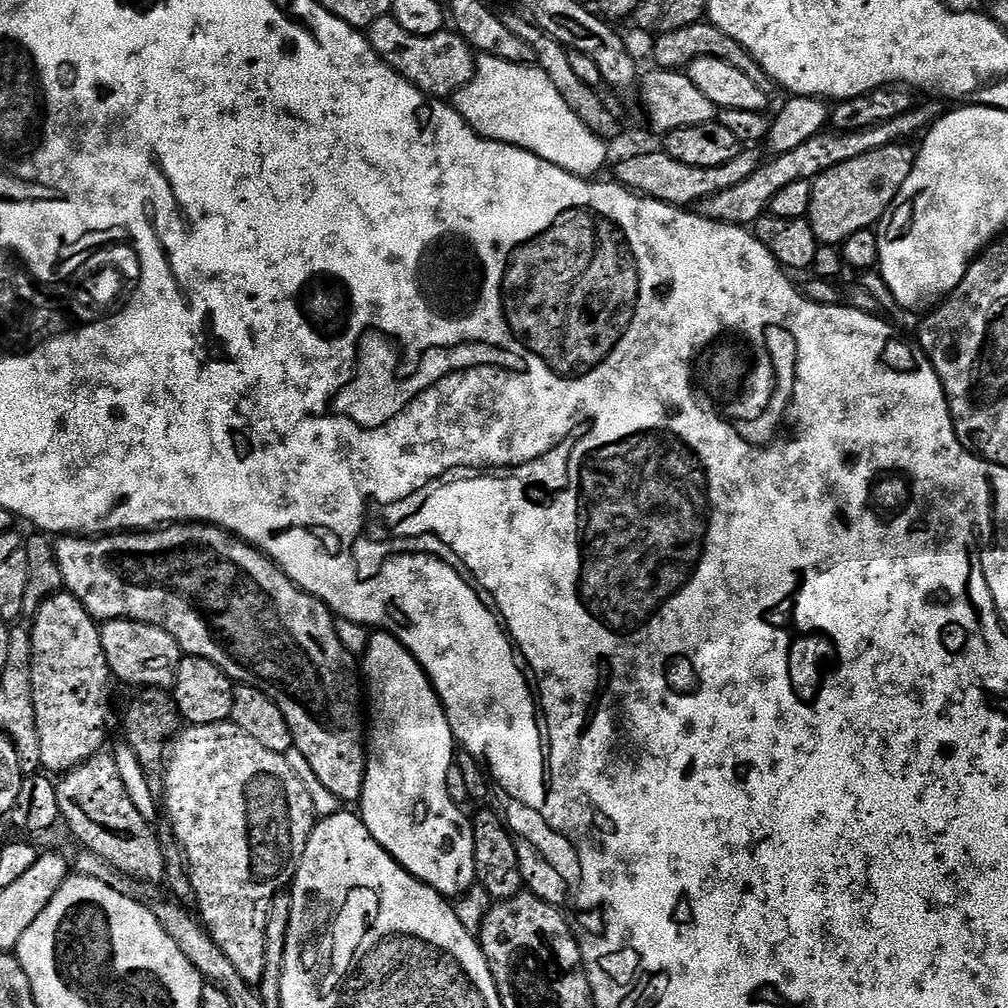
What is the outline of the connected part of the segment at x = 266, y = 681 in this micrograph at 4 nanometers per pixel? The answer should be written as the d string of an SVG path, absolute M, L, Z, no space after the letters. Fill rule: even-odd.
M181 522L161 526L147 532L118 532L106 536L70 536L61 535L55 541L56 561L58 570L62 570L64 588L72 593L78 602L97 622L108 620L137 620L143 624L153 624L166 634L170 634L178 642L181 653L184 656L201 656L210 662L217 664L220 669L229 676L237 685L256 688L262 694L266 694L282 710L282 718L286 718L286 726L290 726L290 734L295 751L310 762L314 774L330 794L341 802L359 801L364 789L364 775L368 769L368 749L366 747L366 708L362 703L362 672L358 667L357 657L346 646L342 646L342 638L338 638L336 629L337 617L331 608L328 608L318 598L314 598L308 592L299 588L281 568L244 540L232 535L225 528L216 528L212 524L197 524L195 522Z

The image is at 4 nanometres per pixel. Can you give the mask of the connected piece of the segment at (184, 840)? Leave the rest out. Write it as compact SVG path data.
M231 722L193 724L185 727L171 741L170 755L164 765L162 808L163 811L164 808L168 811L172 832L176 835L176 840L180 843L185 858L188 859L188 876L192 879L192 892L196 895L197 906L200 907L199 919L211 934L212 941L216 943L218 950L222 950L222 954L226 954L226 958L230 958L234 970L238 970L238 974L242 974L244 981L253 986L260 985L266 970L266 958L264 957L266 954L266 922L270 914L272 899L281 895L295 880L296 871L300 869L302 862L302 854L306 854L306 842L318 823L314 802L310 798L310 790L306 790L306 786L302 786L302 778L298 778L298 774L294 774L287 755L274 750L266 750L266 746L261 746L255 738L250 738L250 734L246 734L246 730L242 730L237 724Z

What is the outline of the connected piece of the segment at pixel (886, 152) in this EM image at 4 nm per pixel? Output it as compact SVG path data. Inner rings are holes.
M897 142L882 146L882 150L870 150L870 154L842 162L842 166L826 170L812 181L810 210L806 219L821 244L840 246L846 238L850 238L850 234L858 234L858 230L867 228L875 229L879 225L894 198L898 198L898 190L902 190L906 178L910 178L910 170L916 165L917 149L907 148L906 145Z

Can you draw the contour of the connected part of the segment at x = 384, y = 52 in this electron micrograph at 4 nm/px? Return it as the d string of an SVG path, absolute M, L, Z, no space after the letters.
M389 14L373 22L366 29L366 35L368 45L376 51L378 58L429 98L451 97L476 73L474 49L455 31L445 30L433 36L410 34L410 30L402 30Z

